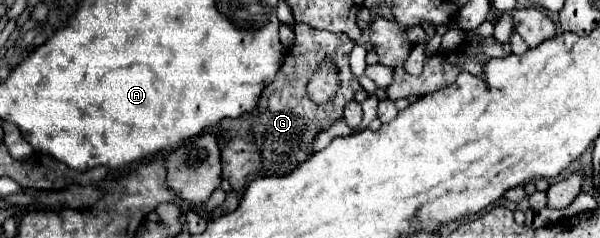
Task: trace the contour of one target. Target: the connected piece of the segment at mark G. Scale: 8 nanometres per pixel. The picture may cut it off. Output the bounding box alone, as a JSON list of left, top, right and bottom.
[221,25,363,199]

